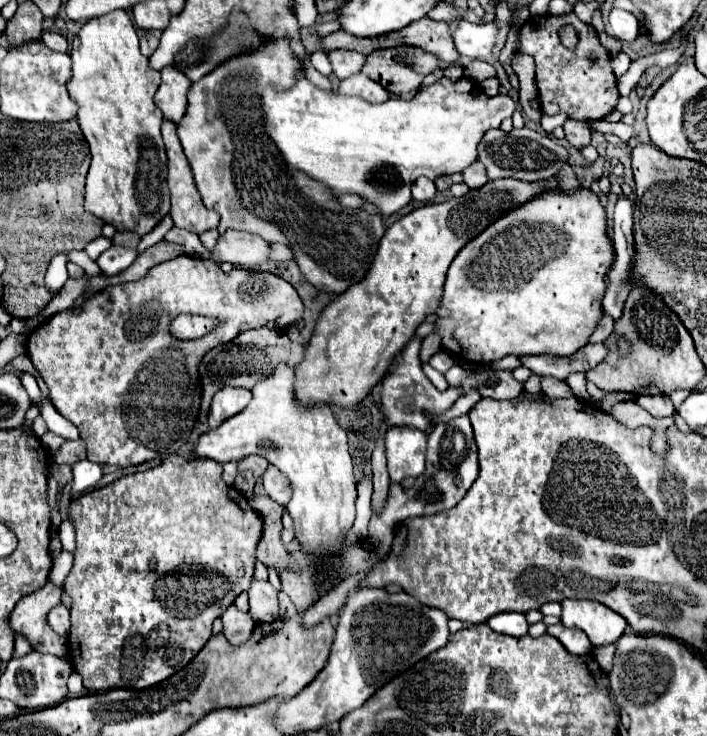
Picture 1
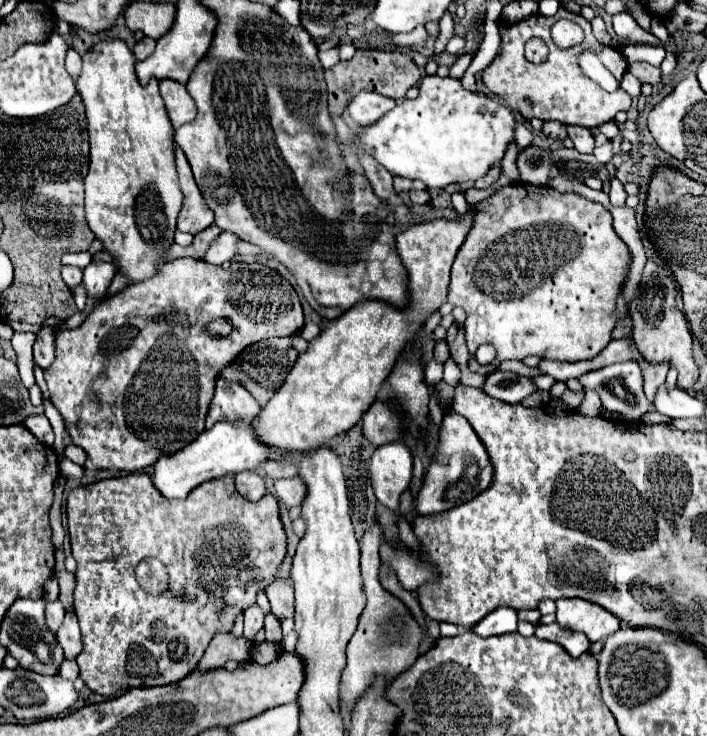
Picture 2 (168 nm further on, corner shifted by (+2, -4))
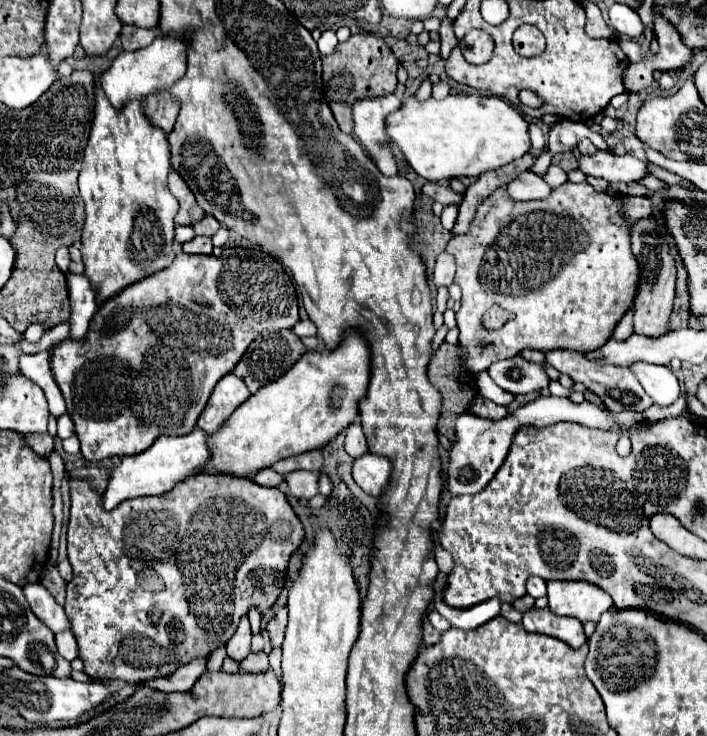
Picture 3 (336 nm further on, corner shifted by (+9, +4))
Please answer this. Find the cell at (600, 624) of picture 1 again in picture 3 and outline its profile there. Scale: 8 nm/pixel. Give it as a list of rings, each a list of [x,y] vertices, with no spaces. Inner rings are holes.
[[[550,581],[548,599],[550,609],[556,615],[576,617],[582,623],[586,621],[598,623],[600,615],[614,607],[608,593],[588,581]]]

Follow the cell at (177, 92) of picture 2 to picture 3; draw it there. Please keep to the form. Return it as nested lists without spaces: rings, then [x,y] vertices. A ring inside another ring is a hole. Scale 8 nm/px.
[[[158,93],[158,95],[150,95],[144,101],[144,111],[154,127],[162,129],[164,133],[170,133],[178,115],[178,105],[170,99],[170,93]]]

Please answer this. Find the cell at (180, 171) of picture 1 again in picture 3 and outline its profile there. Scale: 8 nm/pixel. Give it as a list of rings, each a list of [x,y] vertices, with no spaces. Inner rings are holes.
[[[172,169],[170,171],[170,177],[168,177],[168,187],[170,187],[170,193],[178,199],[180,203],[180,209],[178,209],[178,215],[176,215],[176,225],[194,225],[196,221],[200,221],[204,217],[204,209],[198,207],[192,191],[186,187],[186,183],[182,181],[182,177]]]

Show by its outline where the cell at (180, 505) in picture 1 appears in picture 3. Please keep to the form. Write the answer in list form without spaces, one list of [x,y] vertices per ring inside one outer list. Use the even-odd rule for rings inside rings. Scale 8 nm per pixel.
[[[196,475],[188,477],[182,481],[182,485],[174,485],[170,493],[158,495],[158,497],[138,497],[138,499],[128,499],[120,503],[116,509],[106,511],[102,507],[102,495],[98,495],[90,481],[86,479],[72,479],[70,481],[70,495],[72,495],[72,509],[70,509],[70,525],[68,525],[68,561],[72,565],[74,577],[66,587],[66,615],[70,617],[72,623],[72,633],[78,641],[80,647],[80,659],[84,661],[84,673],[98,681],[114,681],[122,679],[126,683],[140,683],[146,679],[156,679],[174,673],[180,665],[190,663],[192,659],[208,659],[216,649],[224,647],[230,637],[236,633],[238,623],[242,615],[248,613],[250,607],[256,607],[260,615],[264,617],[268,609],[276,603],[280,589],[286,583],[286,569],[290,555],[296,553],[296,549],[304,541],[304,527],[300,519],[296,517],[292,505],[288,503],[286,495],[276,489],[276,487],[260,487],[254,485],[254,481],[248,481],[244,477],[230,477],[230,475]],[[146,569],[154,569],[158,577],[162,579],[164,587],[160,591],[148,591],[140,583],[136,583],[138,575]],[[182,573],[190,573],[190,587],[184,581]]]

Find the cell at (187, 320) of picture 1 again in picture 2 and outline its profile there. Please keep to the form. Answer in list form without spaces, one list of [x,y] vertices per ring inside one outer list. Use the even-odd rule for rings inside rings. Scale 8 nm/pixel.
[[[215,319],[211,323],[207,323],[207,333],[213,335],[213,337],[227,337],[231,333],[231,323],[227,319]]]

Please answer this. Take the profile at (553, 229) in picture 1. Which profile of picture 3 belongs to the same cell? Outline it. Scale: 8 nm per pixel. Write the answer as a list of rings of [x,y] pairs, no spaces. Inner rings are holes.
[[[566,181],[564,185],[560,185],[558,189],[554,189],[550,193],[548,199],[544,201],[512,201],[506,193],[506,187],[496,189],[488,199],[484,199],[478,207],[478,213],[470,225],[470,231],[462,237],[454,237],[450,239],[446,251],[452,253],[456,257],[456,277],[454,283],[460,285],[462,289],[462,305],[460,311],[456,313],[456,323],[460,329],[460,345],[468,351],[468,359],[466,359],[466,369],[470,373],[480,373],[486,371],[494,361],[500,359],[510,359],[514,355],[518,355],[522,349],[538,349],[538,351],[552,351],[552,349],[572,349],[572,351],[580,351],[580,353],[588,353],[588,351],[596,351],[600,349],[610,337],[614,327],[618,325],[618,321],[624,317],[624,313],[632,307],[634,297],[636,297],[636,289],[638,289],[638,281],[640,281],[640,273],[638,273],[638,261],[630,251],[630,229],[622,217],[622,197],[620,195],[610,195],[608,191],[596,191],[592,185],[588,185],[586,181],[582,183],[570,183]],[[492,305],[500,305],[502,309],[514,313],[514,317],[498,331],[488,331],[480,325],[480,317],[484,315],[484,311],[488,311]],[[488,345],[494,345],[490,351],[486,351]],[[486,351],[486,353],[484,353]]]

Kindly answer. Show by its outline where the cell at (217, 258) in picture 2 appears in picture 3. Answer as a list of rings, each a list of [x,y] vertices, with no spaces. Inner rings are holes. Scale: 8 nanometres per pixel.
[[[194,237],[192,241],[182,245],[182,251],[184,253],[204,253],[204,255],[210,255],[212,253],[212,241],[210,241],[210,237]]]

